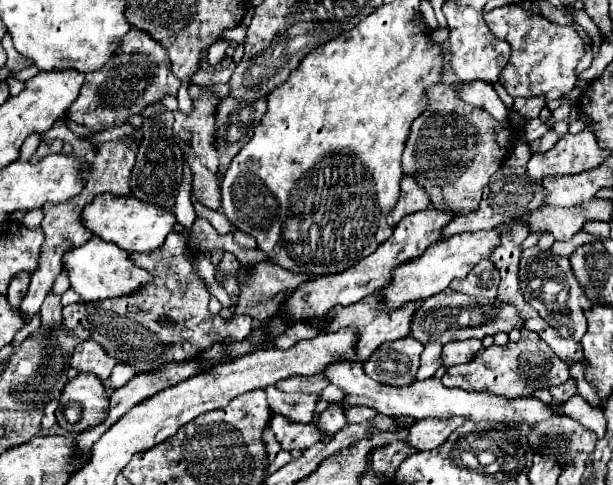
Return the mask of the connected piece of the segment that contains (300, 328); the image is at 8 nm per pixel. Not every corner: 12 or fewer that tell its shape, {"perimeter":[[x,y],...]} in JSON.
{"perimeter":[[306,320],[292,326],[276,340],[276,348],[290,348],[298,340],[320,334]]}

